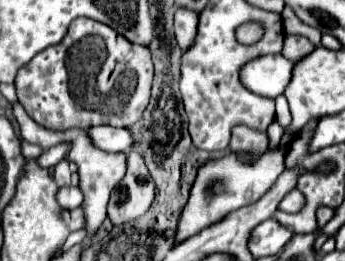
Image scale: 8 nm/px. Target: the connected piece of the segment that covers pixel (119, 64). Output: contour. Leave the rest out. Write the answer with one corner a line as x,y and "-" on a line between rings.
76,18
60,44
46,48
20,68
16,94
28,116
50,130
86,130
102,124
128,128
140,120
148,106
152,74
148,48
128,42
102,22

